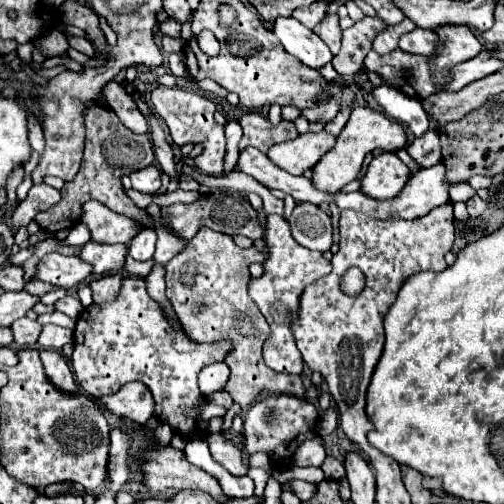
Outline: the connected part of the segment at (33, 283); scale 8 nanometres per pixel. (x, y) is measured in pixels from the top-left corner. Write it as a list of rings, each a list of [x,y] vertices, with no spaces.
[[[33,279],[30,282],[25,284],[24,290],[33,293],[33,295],[37,295],[37,297],[43,297],[45,293],[49,293],[49,291],[53,291],[55,287],[53,285],[49,285],[49,283],[45,283],[38,279]]]

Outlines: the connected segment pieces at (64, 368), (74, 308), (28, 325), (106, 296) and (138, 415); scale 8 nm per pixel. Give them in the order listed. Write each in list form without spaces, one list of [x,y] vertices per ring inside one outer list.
[[[41,351],[41,361],[43,361],[47,379],[57,383],[55,387],[59,387],[59,391],[77,393],[77,385],[71,375],[71,369],[59,351]]]
[[[69,293],[69,295],[67,295],[67,297],[63,297],[61,301],[57,301],[57,303],[55,303],[55,309],[57,309],[57,311],[61,311],[61,313],[65,313],[65,315],[69,315],[71,319],[77,319],[77,317],[79,317],[79,313],[83,311],[83,307],[81,307],[79,299],[77,299],[73,293]]]
[[[29,317],[17,319],[11,327],[13,327],[15,343],[19,343],[19,345],[23,345],[23,347],[33,347],[33,345],[37,345],[37,339],[39,339],[41,329],[43,329],[37,321],[31,321]]]
[[[113,273],[107,277],[99,277],[99,279],[93,279],[89,285],[93,291],[93,301],[95,303],[107,303],[107,301],[113,301],[117,297],[119,285],[121,285],[121,275]]]
[[[127,383],[117,393],[99,399],[101,407],[117,417],[131,419],[135,423],[145,423],[153,411],[153,397],[143,383]]]

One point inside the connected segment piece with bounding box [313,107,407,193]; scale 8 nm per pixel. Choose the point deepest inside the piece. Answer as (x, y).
(366, 130)

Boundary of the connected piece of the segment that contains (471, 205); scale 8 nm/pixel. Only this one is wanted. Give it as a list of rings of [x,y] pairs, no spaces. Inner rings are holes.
[[[473,195],[473,197],[467,201],[467,211],[469,211],[469,215],[471,215],[471,217],[481,215],[481,213],[485,211],[485,207],[487,207],[487,203],[485,203],[479,195]]]

